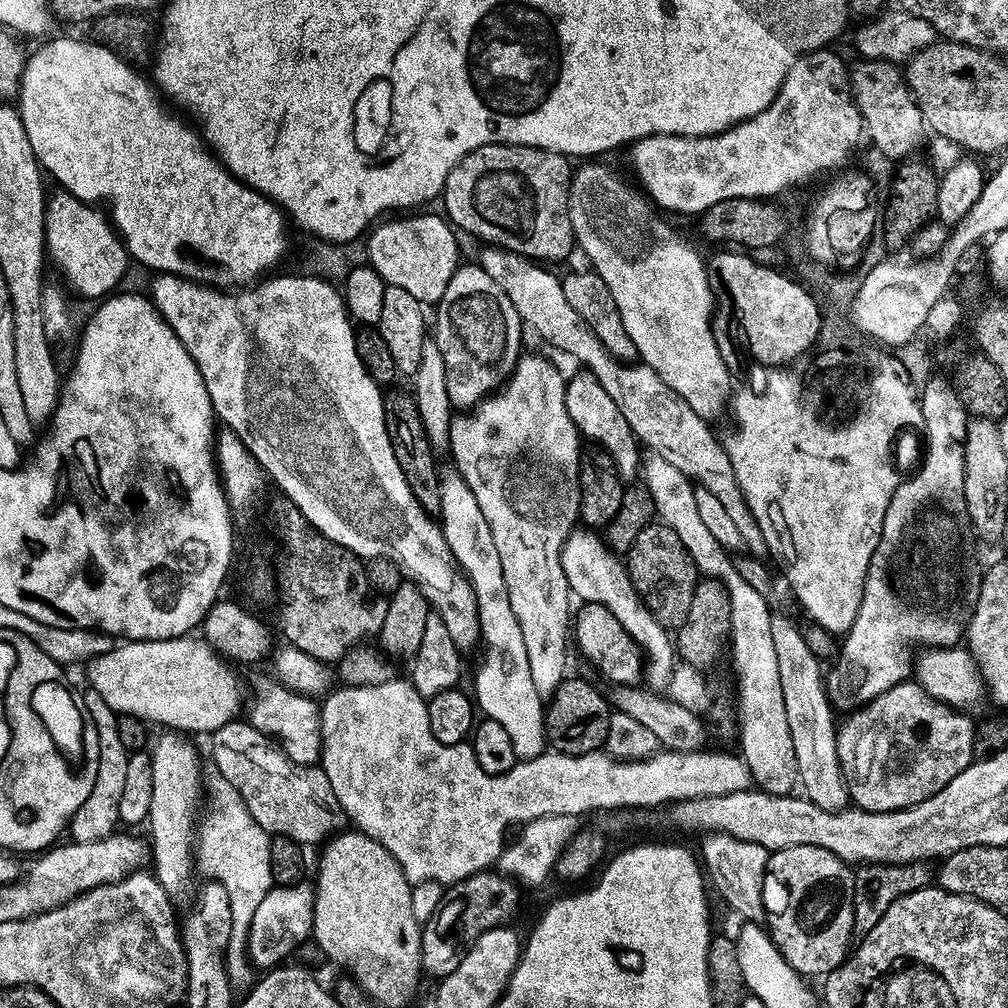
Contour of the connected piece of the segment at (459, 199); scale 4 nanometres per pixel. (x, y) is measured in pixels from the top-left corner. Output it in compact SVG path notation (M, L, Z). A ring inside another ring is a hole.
M487 144L486 146L478 146L473 152L467 152L460 161L454 166L454 170L450 170L450 174L444 183L442 193L442 201L444 200L443 215L461 233L469 232L472 236L484 240L485 245L505 248L507 252L517 252L520 256L526 256L529 260L537 262L548 262L544 260L564 260L571 254L572 248L574 252L574 237L572 235L572 227L570 226L570 214L568 213L568 191L570 190L570 182L572 181L572 173L574 171L569 157L563 156L560 152L551 152L545 148L535 148L534 146L526 146L525 144Z

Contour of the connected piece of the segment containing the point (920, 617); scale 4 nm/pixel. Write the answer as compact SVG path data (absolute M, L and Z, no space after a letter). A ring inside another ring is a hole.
M885 583L876 589L865 587L856 621L843 640L840 665L828 680L828 696L838 707L848 710L868 704L895 684L905 683L913 673L917 649L955 649L962 640L962 620L956 614L941 619L938 615L923 615L919 607L905 607L898 598L892 600L890 587Z

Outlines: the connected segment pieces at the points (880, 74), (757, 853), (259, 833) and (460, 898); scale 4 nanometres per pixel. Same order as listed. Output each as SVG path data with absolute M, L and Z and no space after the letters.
M861 58L850 68L850 91L860 108L864 132L872 139L871 147L887 158L908 158L926 136L926 125L916 109L916 101L908 91L905 77L893 63L875 58Z
M714 832L703 837L699 855L702 857L703 867L706 869L707 879L716 887L716 892L737 912L744 916L745 921L760 922L765 919L764 899L764 870L768 867L769 851L754 842L739 840L728 836L724 832Z
M213 775L212 809L203 813L198 824L198 835L194 840L194 864L209 881L221 884L229 898L232 915L232 937L228 942L226 967L228 979L233 985L251 985L254 980L253 965L246 951L248 927L254 910L262 898L274 887L270 874L270 833L250 814L242 798L219 775Z
M485 870L467 876L451 885L443 895L443 903L435 915L423 921L420 930L420 967L435 978L448 976L460 964L460 957L472 941L491 928L507 925L520 904L521 889L496 870Z

